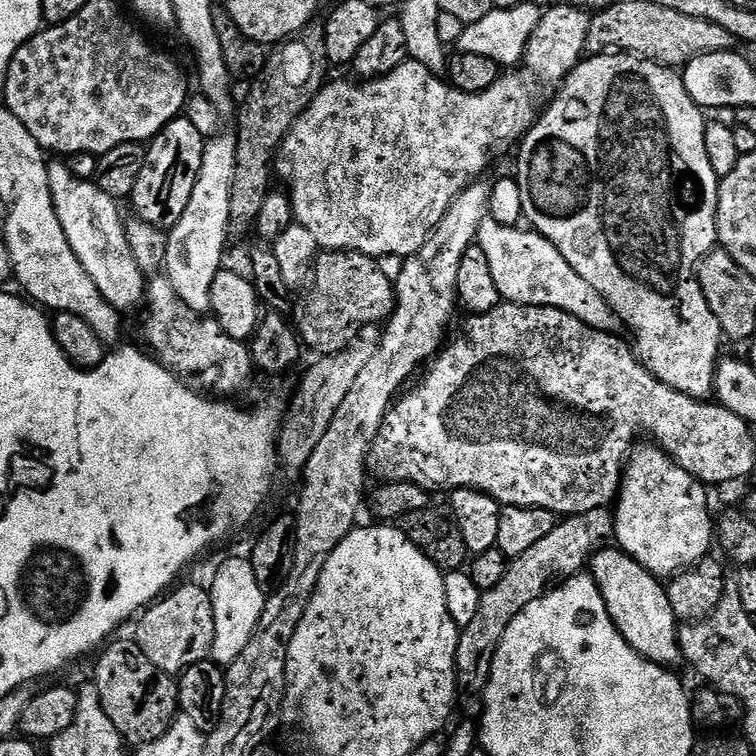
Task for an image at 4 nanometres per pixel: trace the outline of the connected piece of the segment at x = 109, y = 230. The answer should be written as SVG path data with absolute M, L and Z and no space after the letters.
M60 163L48 165L50 194L54 198L54 210L62 222L62 228L66 230L71 249L78 254L78 260L90 278L94 278L94 284L98 286L104 300L110 302L117 312L127 314L131 308L139 304L141 307L146 300L146 272L138 266L134 250L130 250L126 220L120 217L121 205L91 179L76 177L67 163Z

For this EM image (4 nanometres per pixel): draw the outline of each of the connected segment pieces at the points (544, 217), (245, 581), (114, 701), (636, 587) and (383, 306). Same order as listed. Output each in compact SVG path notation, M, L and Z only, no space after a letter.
M592 54L581 59L576 69L568 73L560 90L556 101L545 112L543 109L532 129L518 144L520 157L516 160L514 179L522 190L523 219L529 220L527 223L535 232L545 236L562 254L562 258L566 258L566 262L570 262L570 266L574 266L574 270L578 270L578 274L586 278L586 282L590 282L590 286L594 286L598 294L602 294L602 298L612 307L621 325L625 329L628 327L636 335L634 351L651 376L690 398L707 401L713 395L716 366L722 356L722 333L720 317L714 314L706 294L702 294L698 275L700 261L706 259L718 244L716 211L720 180L714 174L714 166L710 166L710 157L706 155L705 113L692 101L690 94L686 94L684 77L679 71L631 54Z
M245 555L228 558L219 566L212 584L210 583L210 591L215 620L215 640L211 659L221 666L227 666L236 660L253 636L267 597L258 586L251 559Z
M113 639L99 653L94 683L98 686L98 698L102 698L102 710L106 710L106 718L114 722L114 730L118 730L125 745L141 746L162 738L175 722L180 707L180 689L173 677L158 670L158 666L142 654L135 639L120 639Z
M605 546L593 555L590 561L590 575L596 581L598 590L606 602L606 610L614 626L634 651L656 664L676 666L676 663L681 663L680 628L674 610L670 610L668 589L657 577L649 574L637 560L630 558L616 546Z
M321 251L316 257L311 284L312 293L304 304L298 335L305 349L313 348L320 356L343 351L361 330L387 321L396 308L394 282L382 274L373 257L361 252Z

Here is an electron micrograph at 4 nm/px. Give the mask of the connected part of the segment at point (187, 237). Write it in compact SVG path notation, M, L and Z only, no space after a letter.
M217 134L207 141L204 145L204 153L202 154L202 170L198 170L198 182L194 182L194 194L190 194L190 202L186 206L186 210L182 213L182 218L178 218L178 222L167 233L168 244L166 240L166 247L162 252L162 268L166 273L168 281L174 286L174 290L182 302L186 302L186 306L190 306L190 310L201 314L208 314L212 311L212 291L214 290L214 278L222 271L220 264L224 260L224 243L230 237L230 190L232 189L232 179L234 178L234 166L236 165L236 137L235 135Z

